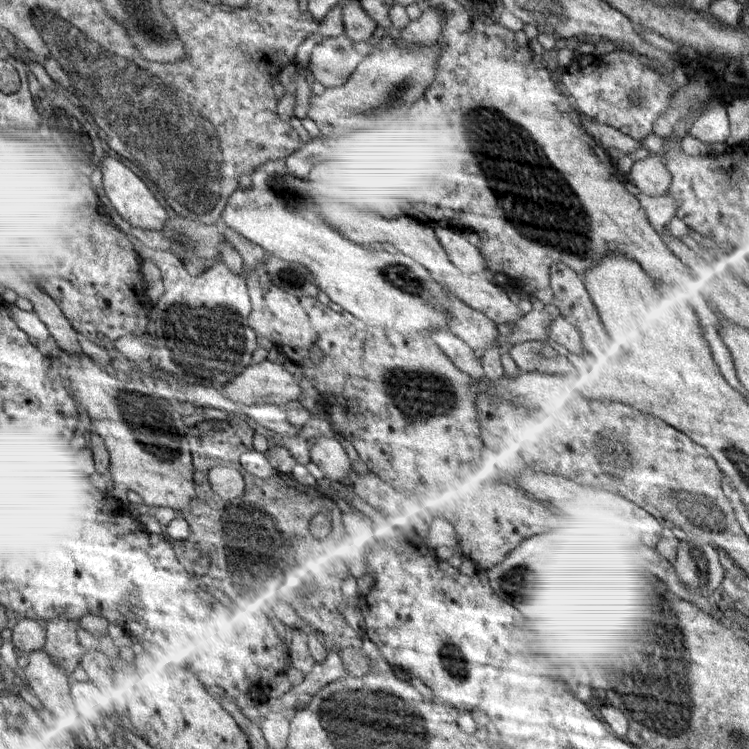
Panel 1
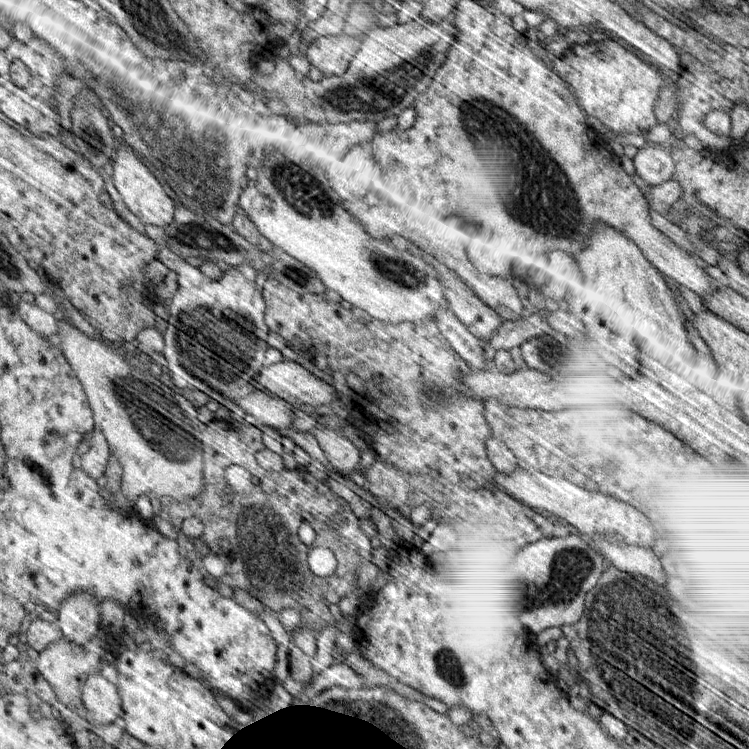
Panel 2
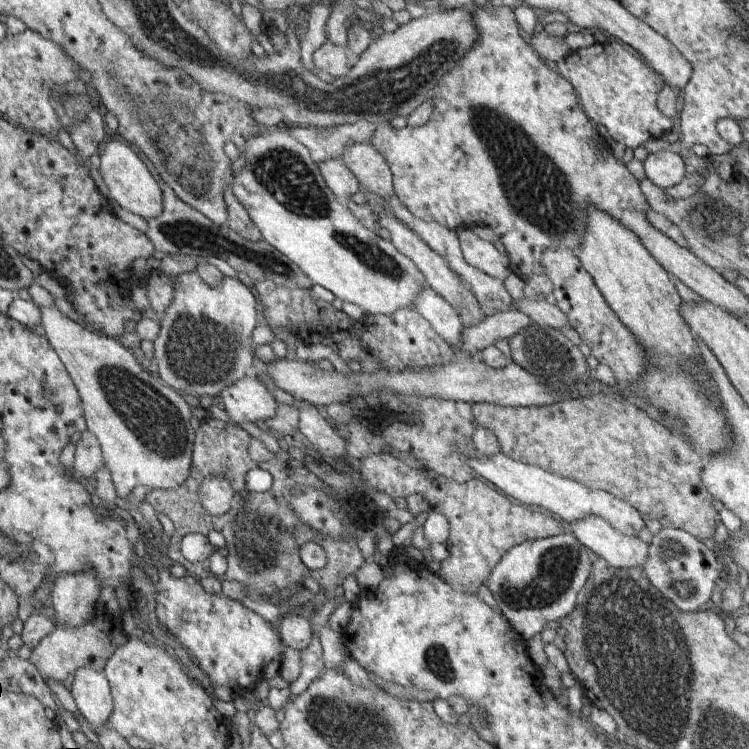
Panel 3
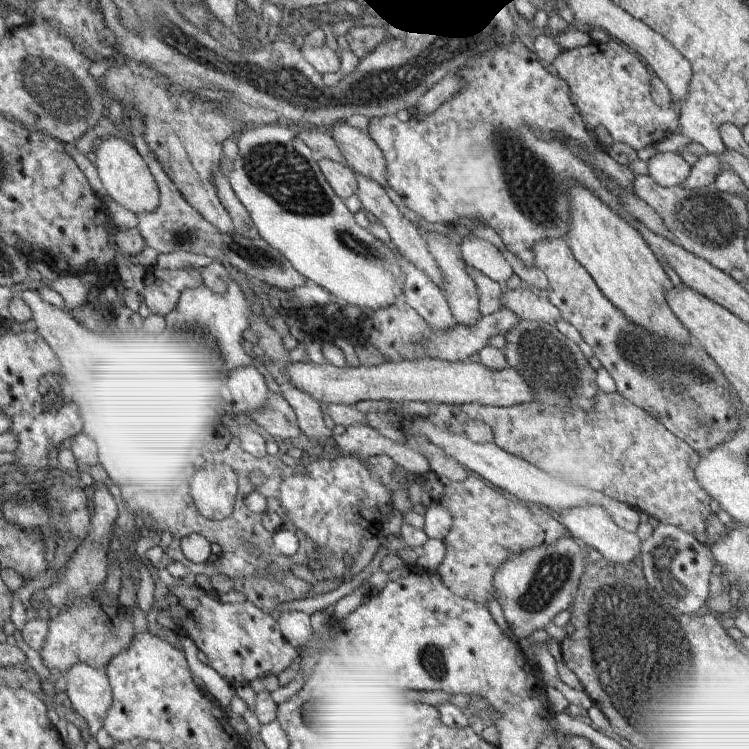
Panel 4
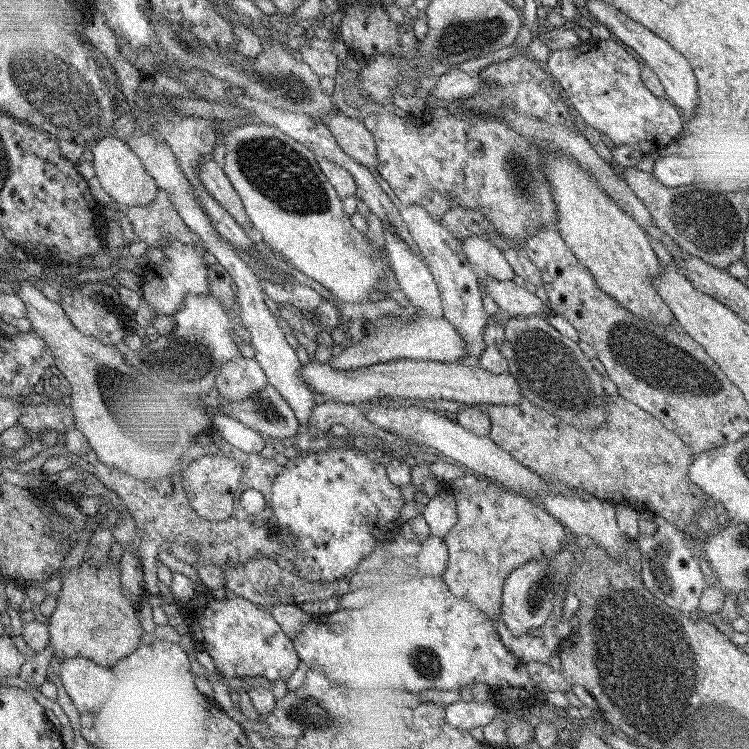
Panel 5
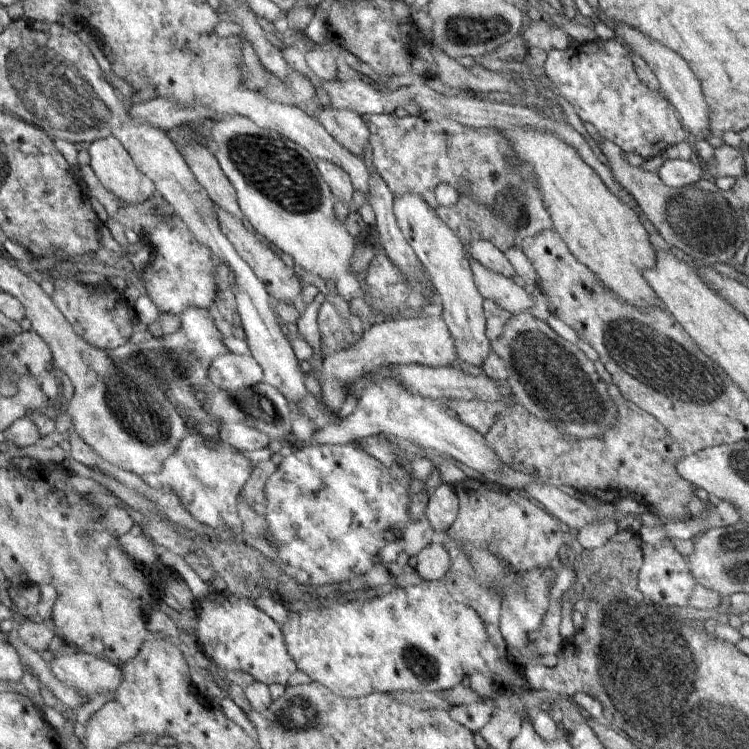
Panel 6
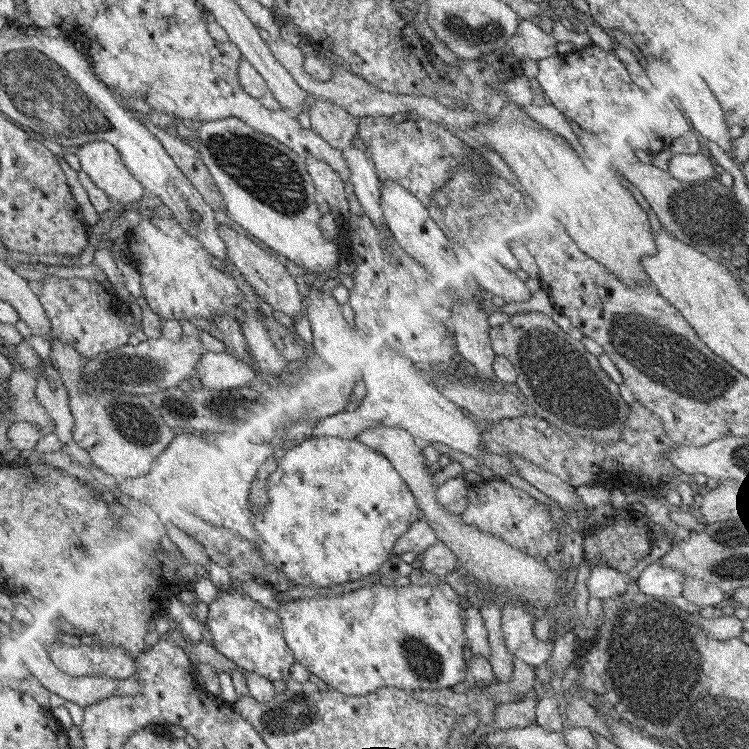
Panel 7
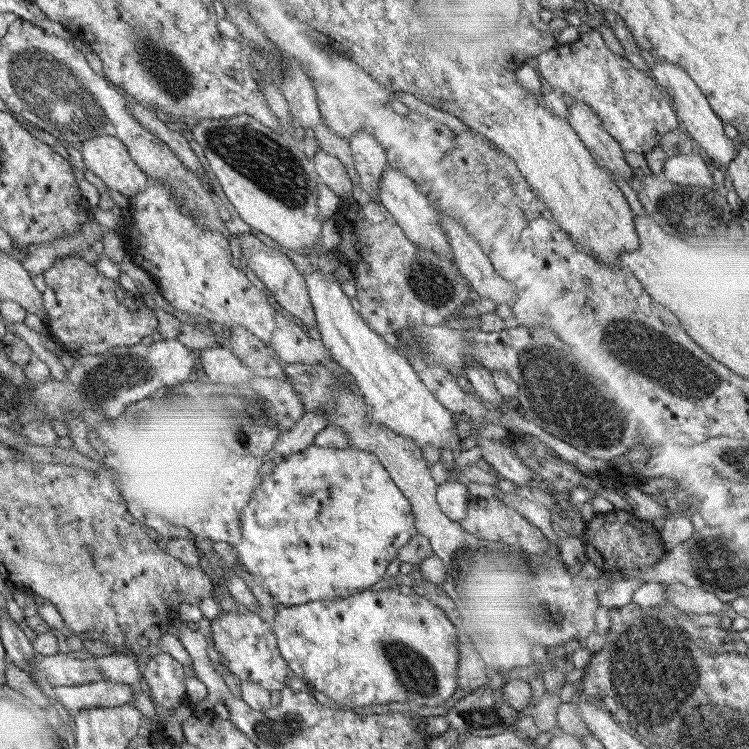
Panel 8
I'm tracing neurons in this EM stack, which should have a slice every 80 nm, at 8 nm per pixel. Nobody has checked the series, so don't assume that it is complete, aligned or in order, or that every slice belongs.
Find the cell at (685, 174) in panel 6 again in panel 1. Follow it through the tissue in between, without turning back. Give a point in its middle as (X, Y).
(650, 177)

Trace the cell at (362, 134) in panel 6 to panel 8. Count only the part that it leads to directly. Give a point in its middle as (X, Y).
(339, 112)

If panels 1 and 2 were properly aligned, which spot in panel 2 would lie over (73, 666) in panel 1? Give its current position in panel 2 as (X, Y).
(87, 665)

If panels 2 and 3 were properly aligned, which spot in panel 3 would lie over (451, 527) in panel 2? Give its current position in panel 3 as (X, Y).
(444, 523)

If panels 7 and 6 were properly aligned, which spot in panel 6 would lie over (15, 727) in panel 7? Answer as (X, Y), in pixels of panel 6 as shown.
(9, 733)

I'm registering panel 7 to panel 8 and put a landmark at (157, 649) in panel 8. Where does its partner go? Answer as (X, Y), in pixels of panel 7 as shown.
(159, 639)

